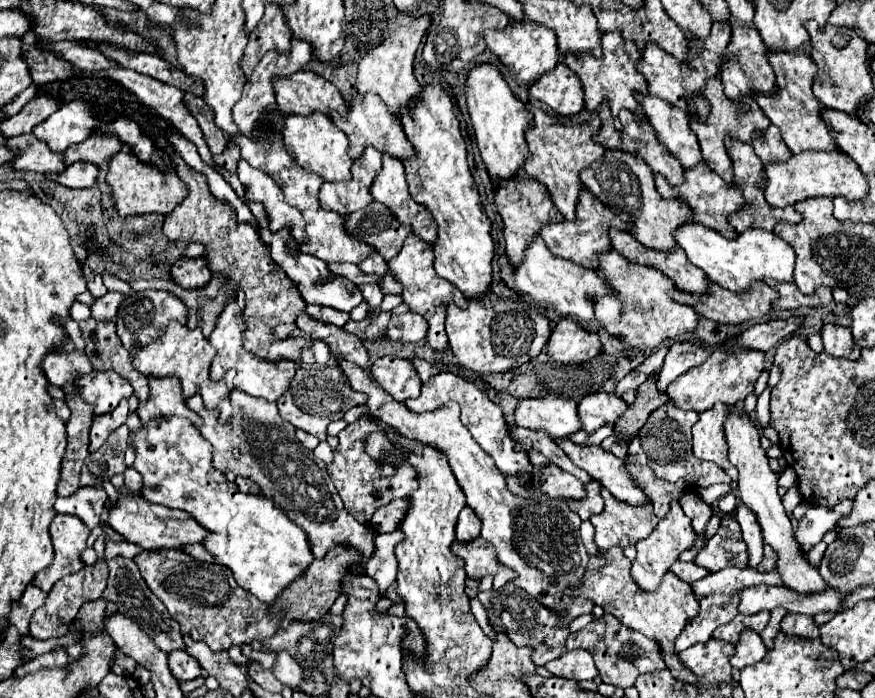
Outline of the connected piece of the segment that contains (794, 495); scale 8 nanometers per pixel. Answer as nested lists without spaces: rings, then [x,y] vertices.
[[[796,487],[788,489],[788,493],[782,497],[782,503],[784,503],[786,511],[794,511],[794,507],[796,507],[800,501],[802,501],[802,497],[800,497],[800,493],[798,493]]]

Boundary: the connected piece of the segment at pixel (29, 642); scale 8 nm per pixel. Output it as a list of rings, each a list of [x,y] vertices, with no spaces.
[[[26,635],[21,639],[21,646],[31,649],[35,655],[41,655],[52,651],[55,647],[58,647],[59,641],[58,638],[41,641],[31,635]]]

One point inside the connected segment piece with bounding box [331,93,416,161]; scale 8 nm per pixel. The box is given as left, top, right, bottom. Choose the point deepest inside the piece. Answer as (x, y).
(369, 123)

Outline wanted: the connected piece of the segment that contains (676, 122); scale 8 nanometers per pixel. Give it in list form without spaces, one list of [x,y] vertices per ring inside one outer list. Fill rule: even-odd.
[[[648,95],[648,99],[644,99],[644,113],[656,131],[658,141],[682,163],[684,169],[692,169],[704,161],[696,133],[686,123],[688,119],[676,111],[676,107]]]

